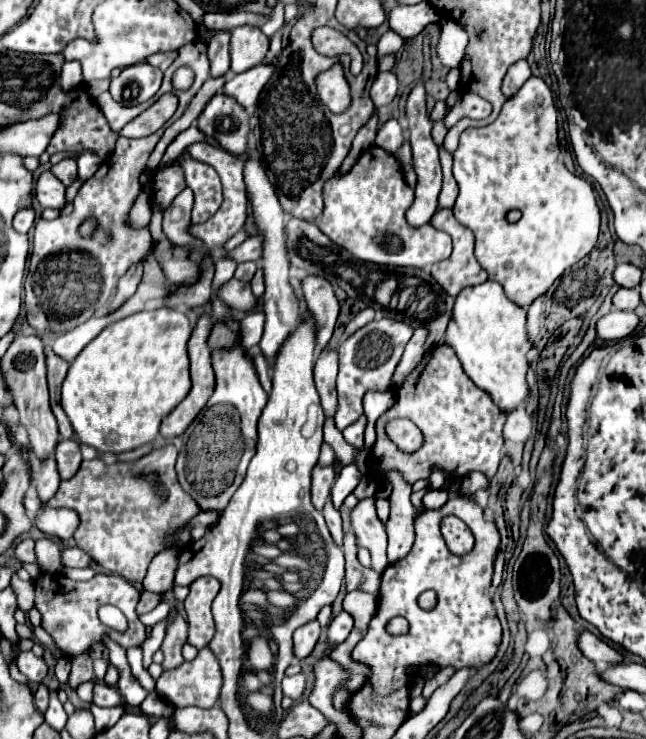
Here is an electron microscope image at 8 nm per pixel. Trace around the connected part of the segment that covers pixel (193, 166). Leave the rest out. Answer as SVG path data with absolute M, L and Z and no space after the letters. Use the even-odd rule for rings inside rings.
M182 153L180 167L184 169L186 185L194 191L194 209L192 209L192 223L208 221L222 203L222 183L210 165L196 161L190 153Z

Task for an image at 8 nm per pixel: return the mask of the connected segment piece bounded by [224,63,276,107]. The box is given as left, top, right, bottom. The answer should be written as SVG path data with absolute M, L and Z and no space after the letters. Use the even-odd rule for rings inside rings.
M260 63L252 69L244 71L242 75L234 75L232 79L228 79L224 85L224 93L234 97L240 105L250 107L256 103L260 89L264 89L264 85L270 81L272 73L276 73L274 63Z

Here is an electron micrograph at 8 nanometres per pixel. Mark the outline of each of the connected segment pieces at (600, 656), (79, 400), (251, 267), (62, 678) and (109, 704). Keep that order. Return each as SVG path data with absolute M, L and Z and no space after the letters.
M590 631L580 633L578 647L590 661L594 661L598 665L598 669L604 669L604 665L616 665L616 661L626 659L622 653L618 653L614 647L610 647L606 641L598 639Z
M162 307L140 311L110 323L96 339L92 339L72 361L62 383L62 409L66 411L78 439L94 447L98 453L122 453L150 443L158 435L162 419L190 393L186 351L190 333L192 329L184 313Z
M246 261L246 263L240 263L238 269L236 269L236 279L244 282L250 282L258 269L257 263L254 261Z
M59 658L54 671L60 683L67 683L71 671L71 661L68 658Z
M94 683L92 700L95 705L101 708L112 708L122 705L122 695L118 689L104 685L104 683Z

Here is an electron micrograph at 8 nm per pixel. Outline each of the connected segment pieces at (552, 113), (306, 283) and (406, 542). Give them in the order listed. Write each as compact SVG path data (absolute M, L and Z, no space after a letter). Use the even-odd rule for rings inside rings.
M530 77L530 79L520 87L520 91L508 99L508 101L504 103L504 107L502 107L498 119L496 119L494 123L490 123L488 127L482 127L482 129L466 129L466 131L460 135L460 145L458 145L456 153L454 153L454 177L456 177L458 187L460 187L460 195L458 195L456 205L454 205L454 217L474 233L474 237L476 237L476 259L478 259L478 263L488 271L488 279L500 283L502 289L504 289L504 293L506 293L506 297L512 299L514 303L518 303L520 307L528 307L536 297L544 295L544 293L550 289L550 285L552 285L568 267L572 267L574 263L578 263L582 257L586 257L586 255L594 249L594 245L596 245L596 241L598 241L600 209L596 207L596 199L594 199L592 185L590 185L588 181L584 181L582 177L576 177L574 173L570 173L570 171L564 167L564 161L560 159L560 145L558 145L558 109L556 109L556 105L554 105L554 97L552 97L550 87L548 87L548 85L544 83L544 79L540 79L540 77ZM512 209L518 209L518 211L522 213L520 221L516 221L514 225L510 225L510 223L506 221L506 213L512 211Z
M312 275L304 277L302 291L306 309L316 325L316 351L322 353L332 337L340 305L332 285L322 277L312 277Z
M380 469L378 475L392 483L392 495L390 505L392 513L386 523L388 533L388 561L394 563L400 557L406 557L408 551L414 545L414 519L416 519L416 507L410 501L410 485L396 473L394 469Z

